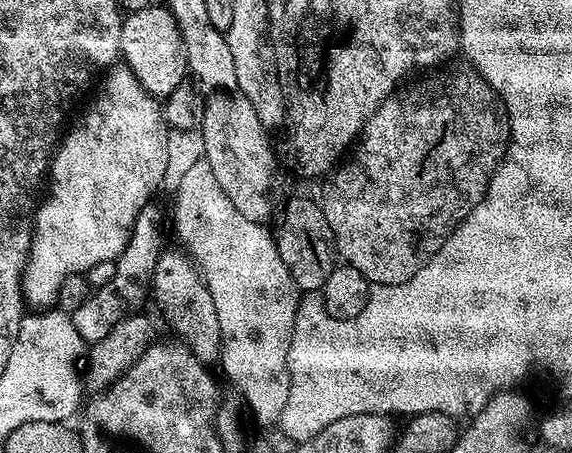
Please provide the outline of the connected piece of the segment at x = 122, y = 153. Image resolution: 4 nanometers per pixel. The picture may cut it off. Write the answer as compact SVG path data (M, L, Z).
M115 65L105 72L104 78L106 78L106 80L103 81L102 88L99 89L98 96L94 99L94 104L87 109L86 116L84 116L70 132L67 130L64 138L59 142L54 152L54 158L50 160L48 190L45 192L45 195L47 194L46 200L44 200L44 195L41 202L37 204L36 210L32 216L30 255L26 258L26 270L22 272L22 297L29 306L31 303L34 309L49 308L51 306L49 303L57 297L58 290L62 287L62 282L64 282L69 275L84 273L98 265L102 265L106 262L109 264L111 261L117 260L119 253L126 248L126 242L129 241L134 231L134 222L140 213L140 209L144 209L144 205L151 202L151 200L155 198L154 194L156 194L157 191L159 193L162 187L165 166L168 165L168 145L166 144L168 127L164 122L164 111L160 106L159 100L146 92L144 85L140 85L140 81L134 76L130 67Z

